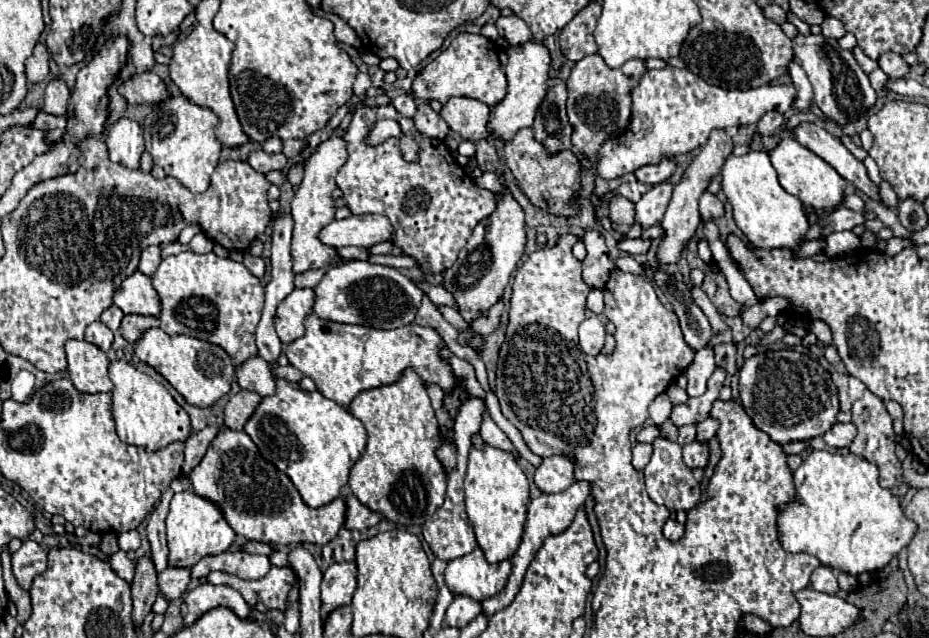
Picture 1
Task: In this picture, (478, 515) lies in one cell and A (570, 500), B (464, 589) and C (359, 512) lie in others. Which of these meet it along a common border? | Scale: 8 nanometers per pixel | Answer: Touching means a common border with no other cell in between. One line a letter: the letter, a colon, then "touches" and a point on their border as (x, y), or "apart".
A: touches (523, 529)
B: touches (487, 559)
C: apart

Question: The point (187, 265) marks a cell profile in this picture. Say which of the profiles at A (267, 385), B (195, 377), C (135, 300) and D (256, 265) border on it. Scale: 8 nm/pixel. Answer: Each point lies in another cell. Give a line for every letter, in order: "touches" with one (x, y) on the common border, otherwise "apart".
A: touches (246, 359)
B: touches (201, 339)
C: touches (157, 295)
D: touches (249, 271)

